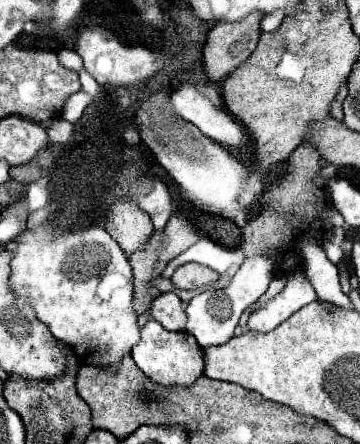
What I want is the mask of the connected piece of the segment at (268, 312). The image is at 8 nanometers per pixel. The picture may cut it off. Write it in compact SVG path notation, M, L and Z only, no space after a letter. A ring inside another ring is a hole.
M294 271L288 275L288 283L282 293L278 293L268 305L258 309L256 313L250 315L248 327L254 331L268 333L270 329L278 327L282 321L286 321L292 313L302 309L304 305L316 301L316 293L306 279L302 271Z

